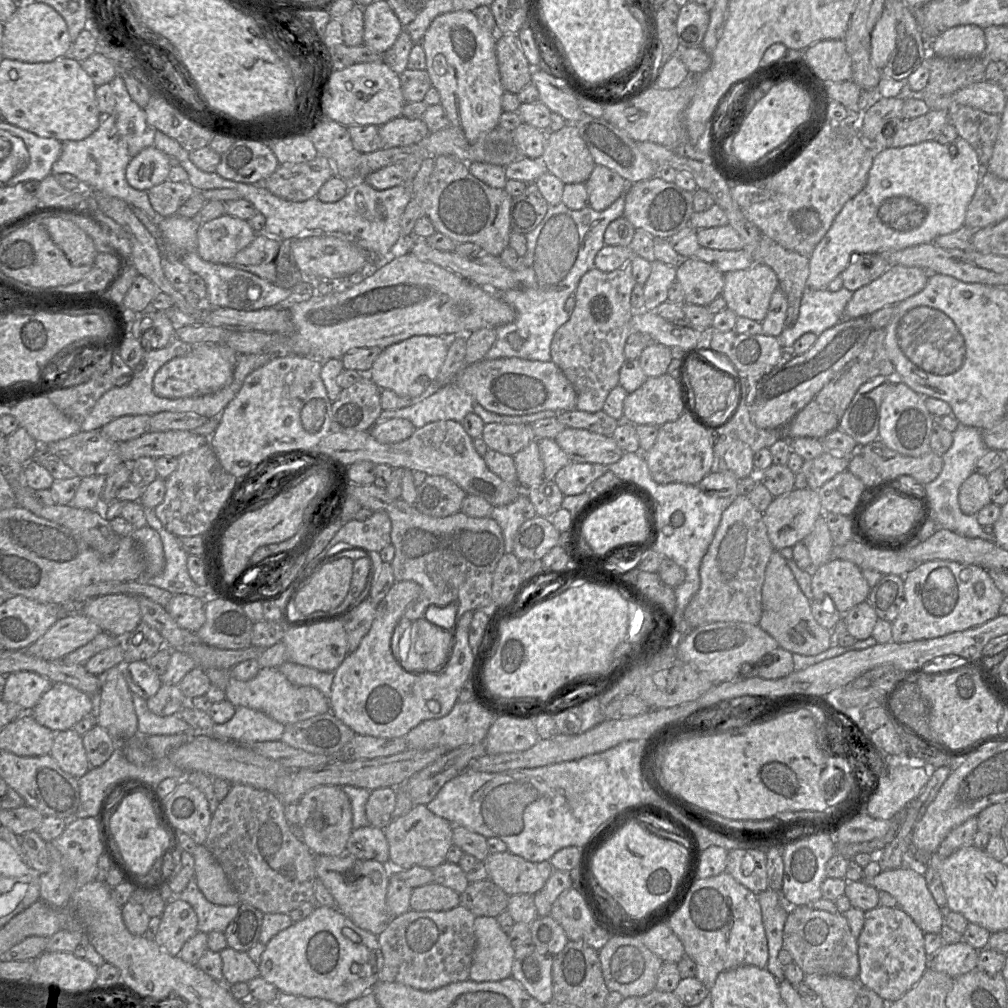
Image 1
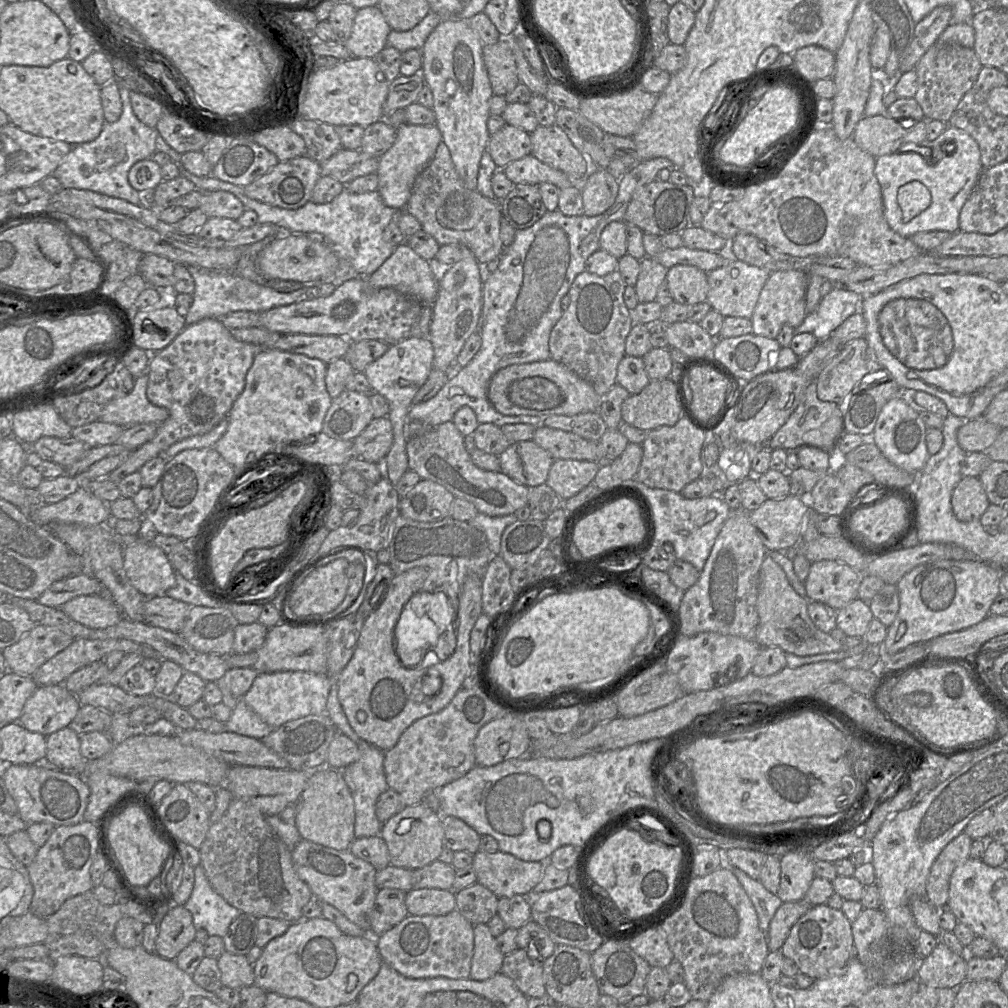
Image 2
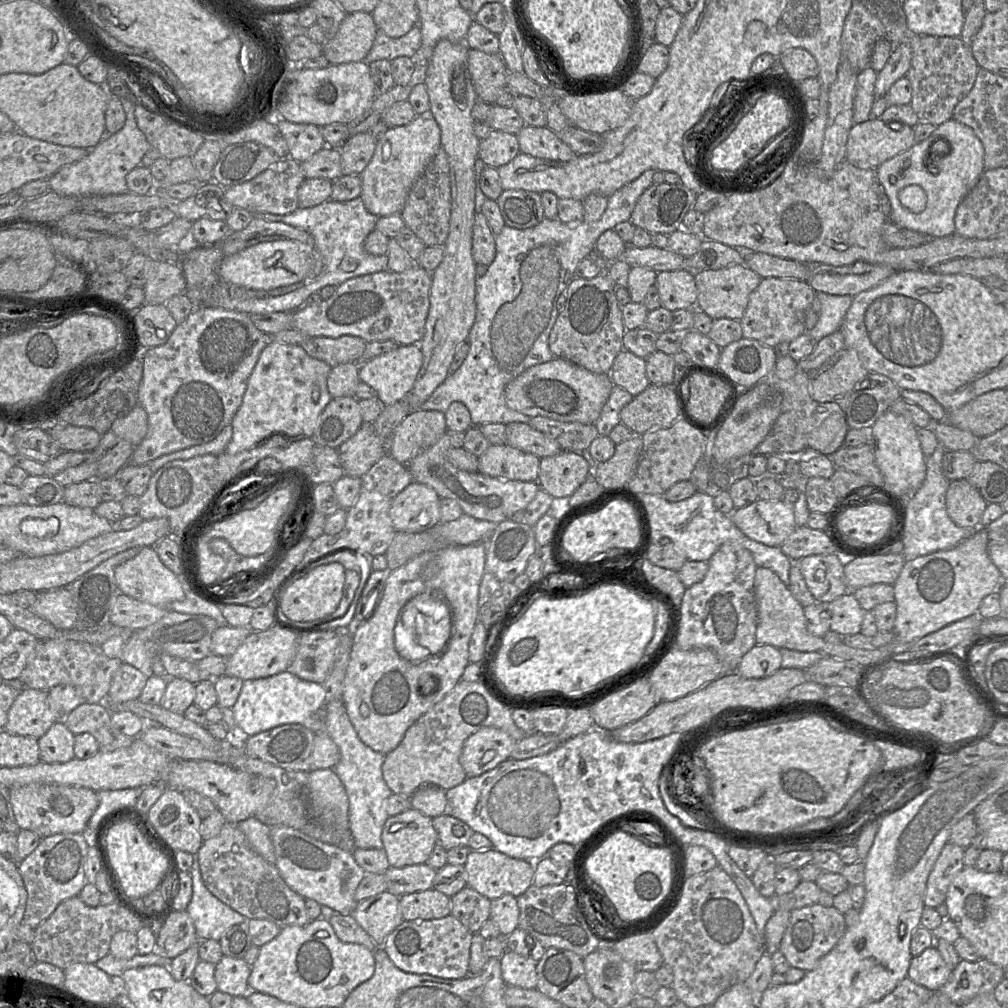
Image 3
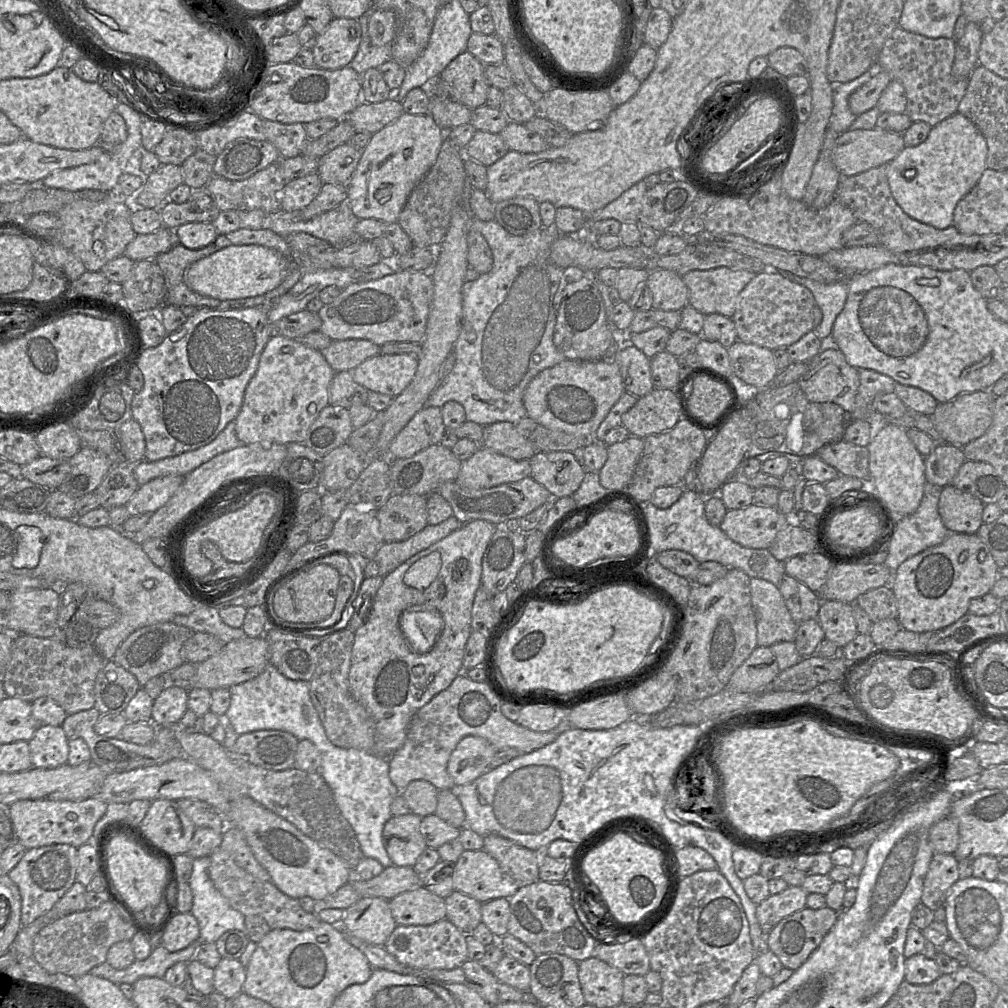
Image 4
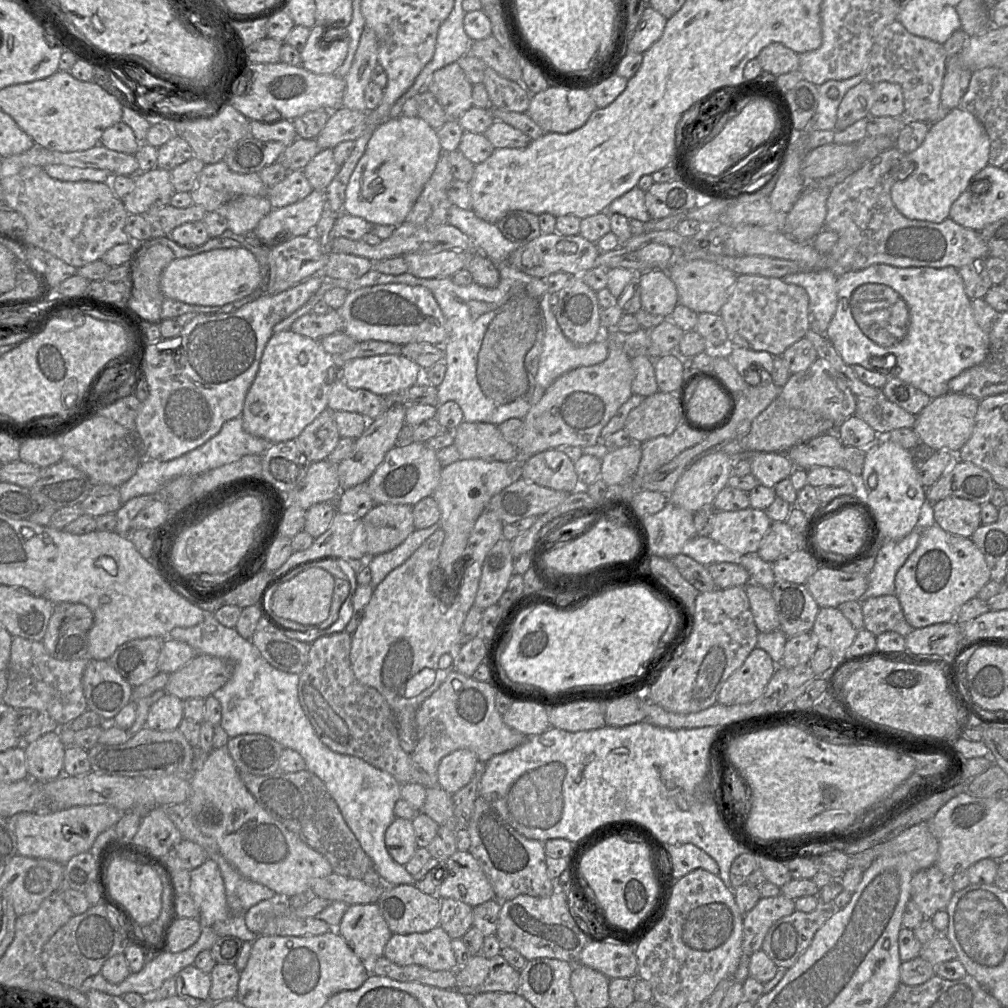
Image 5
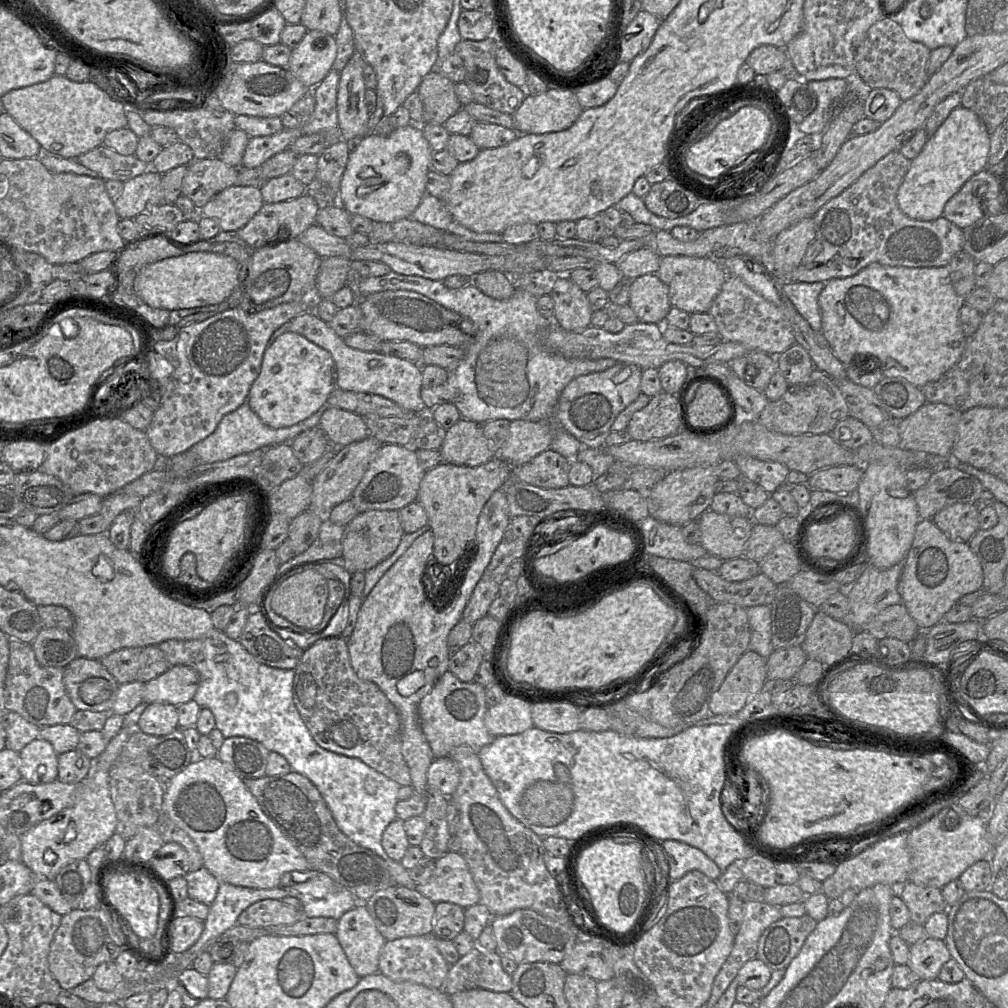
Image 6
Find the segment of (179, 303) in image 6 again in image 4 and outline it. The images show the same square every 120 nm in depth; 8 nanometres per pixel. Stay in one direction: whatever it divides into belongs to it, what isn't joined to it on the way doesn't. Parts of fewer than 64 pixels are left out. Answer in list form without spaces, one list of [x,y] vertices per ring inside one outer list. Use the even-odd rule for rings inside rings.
[[[231,245],[192,263],[184,273],[184,282],[194,292],[220,301],[263,295],[285,278],[286,257],[260,245]]]

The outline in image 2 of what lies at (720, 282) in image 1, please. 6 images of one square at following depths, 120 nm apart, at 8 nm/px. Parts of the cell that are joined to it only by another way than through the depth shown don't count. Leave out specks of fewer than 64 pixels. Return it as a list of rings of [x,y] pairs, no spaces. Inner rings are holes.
[[[675,265],[668,269],[665,282],[674,301],[697,304],[706,301],[707,272],[691,265]]]

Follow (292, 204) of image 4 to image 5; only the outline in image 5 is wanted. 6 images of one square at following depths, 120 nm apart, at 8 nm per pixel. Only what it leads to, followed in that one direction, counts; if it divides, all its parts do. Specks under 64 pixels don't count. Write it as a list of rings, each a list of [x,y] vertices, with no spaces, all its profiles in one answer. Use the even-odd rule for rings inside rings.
[[[296,170],[290,172],[283,181],[269,187],[267,198],[273,209],[282,208],[301,201],[313,190],[303,171]]]

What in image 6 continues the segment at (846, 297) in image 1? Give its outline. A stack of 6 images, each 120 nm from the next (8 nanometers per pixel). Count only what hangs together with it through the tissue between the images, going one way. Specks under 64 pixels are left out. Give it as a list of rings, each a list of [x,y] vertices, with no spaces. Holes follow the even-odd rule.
[[[824,282],[783,283],[784,294],[815,332],[822,327],[818,297],[824,286]]]

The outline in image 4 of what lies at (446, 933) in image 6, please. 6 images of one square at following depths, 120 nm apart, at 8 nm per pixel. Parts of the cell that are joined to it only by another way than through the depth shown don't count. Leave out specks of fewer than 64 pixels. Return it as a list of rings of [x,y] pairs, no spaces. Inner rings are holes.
[[[458,891],[445,898],[445,903],[446,919],[464,934],[473,934],[482,922],[482,903]]]

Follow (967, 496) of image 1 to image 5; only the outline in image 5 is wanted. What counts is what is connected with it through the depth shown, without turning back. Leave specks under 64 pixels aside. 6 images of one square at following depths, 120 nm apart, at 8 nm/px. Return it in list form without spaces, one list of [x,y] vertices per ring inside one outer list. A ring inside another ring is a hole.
[[[947,497],[933,504],[933,520],[944,531],[971,538],[981,524],[981,506],[959,497]]]

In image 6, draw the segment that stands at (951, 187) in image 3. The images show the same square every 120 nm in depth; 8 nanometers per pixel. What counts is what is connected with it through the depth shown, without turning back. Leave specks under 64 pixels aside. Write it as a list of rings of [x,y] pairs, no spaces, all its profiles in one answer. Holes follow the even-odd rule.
[[[959,106],[941,124],[925,146],[901,183],[896,199],[901,211],[911,219],[932,221],[942,217],[946,203],[973,175],[988,166],[990,137],[980,117],[973,111]]]

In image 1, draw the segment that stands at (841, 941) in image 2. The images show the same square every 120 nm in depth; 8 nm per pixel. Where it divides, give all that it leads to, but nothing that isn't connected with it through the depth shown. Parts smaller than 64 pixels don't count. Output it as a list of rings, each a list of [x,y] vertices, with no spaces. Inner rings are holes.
[[[807,905],[791,907],[783,930],[783,948],[788,950],[804,974],[838,975],[858,979],[860,964],[857,939],[841,913],[813,909]]]

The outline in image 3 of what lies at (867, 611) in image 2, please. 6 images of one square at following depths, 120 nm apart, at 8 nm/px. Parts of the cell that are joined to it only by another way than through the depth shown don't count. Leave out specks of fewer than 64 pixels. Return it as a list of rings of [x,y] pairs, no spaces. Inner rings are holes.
[[[848,591],[825,605],[829,614],[830,630],[843,636],[861,633],[867,610],[861,607],[853,592]]]

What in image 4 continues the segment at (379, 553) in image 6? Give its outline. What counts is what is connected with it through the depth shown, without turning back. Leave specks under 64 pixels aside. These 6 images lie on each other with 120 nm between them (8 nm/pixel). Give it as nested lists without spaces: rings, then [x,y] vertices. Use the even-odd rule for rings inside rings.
[[[392,495],[376,510],[376,516],[384,542],[406,540],[428,525],[427,496]]]

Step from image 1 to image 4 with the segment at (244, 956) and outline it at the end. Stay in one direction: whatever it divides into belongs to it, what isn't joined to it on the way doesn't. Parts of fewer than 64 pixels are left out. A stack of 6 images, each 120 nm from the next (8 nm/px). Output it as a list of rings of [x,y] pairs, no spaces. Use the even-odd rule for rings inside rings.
[[[221,958],[214,968],[214,991],[232,1000],[243,991],[246,979],[246,967],[239,959]]]

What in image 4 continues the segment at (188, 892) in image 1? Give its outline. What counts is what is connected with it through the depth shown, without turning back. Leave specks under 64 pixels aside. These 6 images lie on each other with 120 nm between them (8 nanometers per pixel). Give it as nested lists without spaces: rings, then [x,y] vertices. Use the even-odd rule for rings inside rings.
[[[209,856],[193,859],[189,886],[193,895],[190,913],[197,919],[201,942],[215,943],[228,930],[246,934],[245,915],[235,910],[209,877]]]

